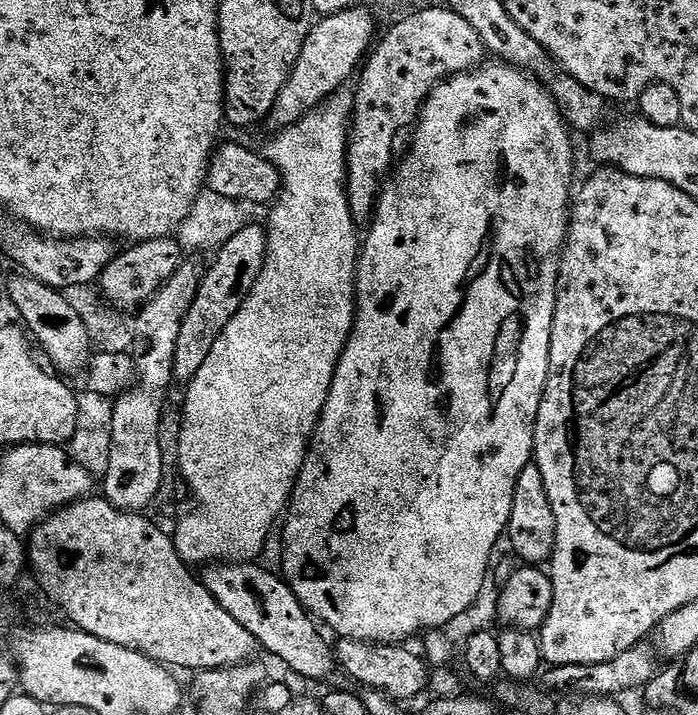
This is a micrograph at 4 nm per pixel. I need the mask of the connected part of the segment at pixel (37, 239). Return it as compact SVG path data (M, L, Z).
M20 226L16 236L8 232L4 236L4 252L20 267L19 271L30 280L42 282L48 288L57 290L84 290L87 284L95 285L101 273L115 259L118 248L112 244L113 241L108 238L49 238L44 234L37 234L27 227Z

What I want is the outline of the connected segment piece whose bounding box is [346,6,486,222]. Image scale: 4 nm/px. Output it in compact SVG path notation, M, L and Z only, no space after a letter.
M428 6L416 13L417 16L398 21L385 36L383 33L379 37L355 81L348 130L346 191L349 210L356 222L367 221L373 215L380 189L394 168L392 147L403 128L411 129L417 123L428 95L439 84L481 67L486 60L484 44L466 18L447 6Z

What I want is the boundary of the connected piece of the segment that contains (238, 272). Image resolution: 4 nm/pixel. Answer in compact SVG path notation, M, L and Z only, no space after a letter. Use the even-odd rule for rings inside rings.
M256 222L249 223L217 250L213 257L215 260L209 270L203 273L193 304L174 337L173 381L187 382L194 378L194 374L198 374L198 370L202 370L206 354L210 354L220 332L230 322L232 315L240 309L245 294L260 276L266 252L267 231L263 225Z

